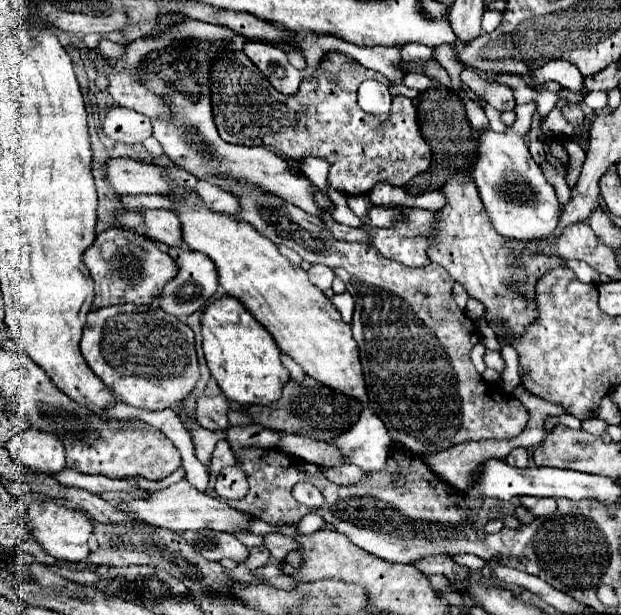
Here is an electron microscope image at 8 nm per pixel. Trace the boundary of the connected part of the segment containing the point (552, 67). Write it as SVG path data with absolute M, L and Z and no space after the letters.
M549 59L543 67L535 69L529 75L529 87L535 91L545 81L557 81L561 83L561 87L567 87L573 91L579 91L583 87L583 75L579 73L579 69L563 59Z

